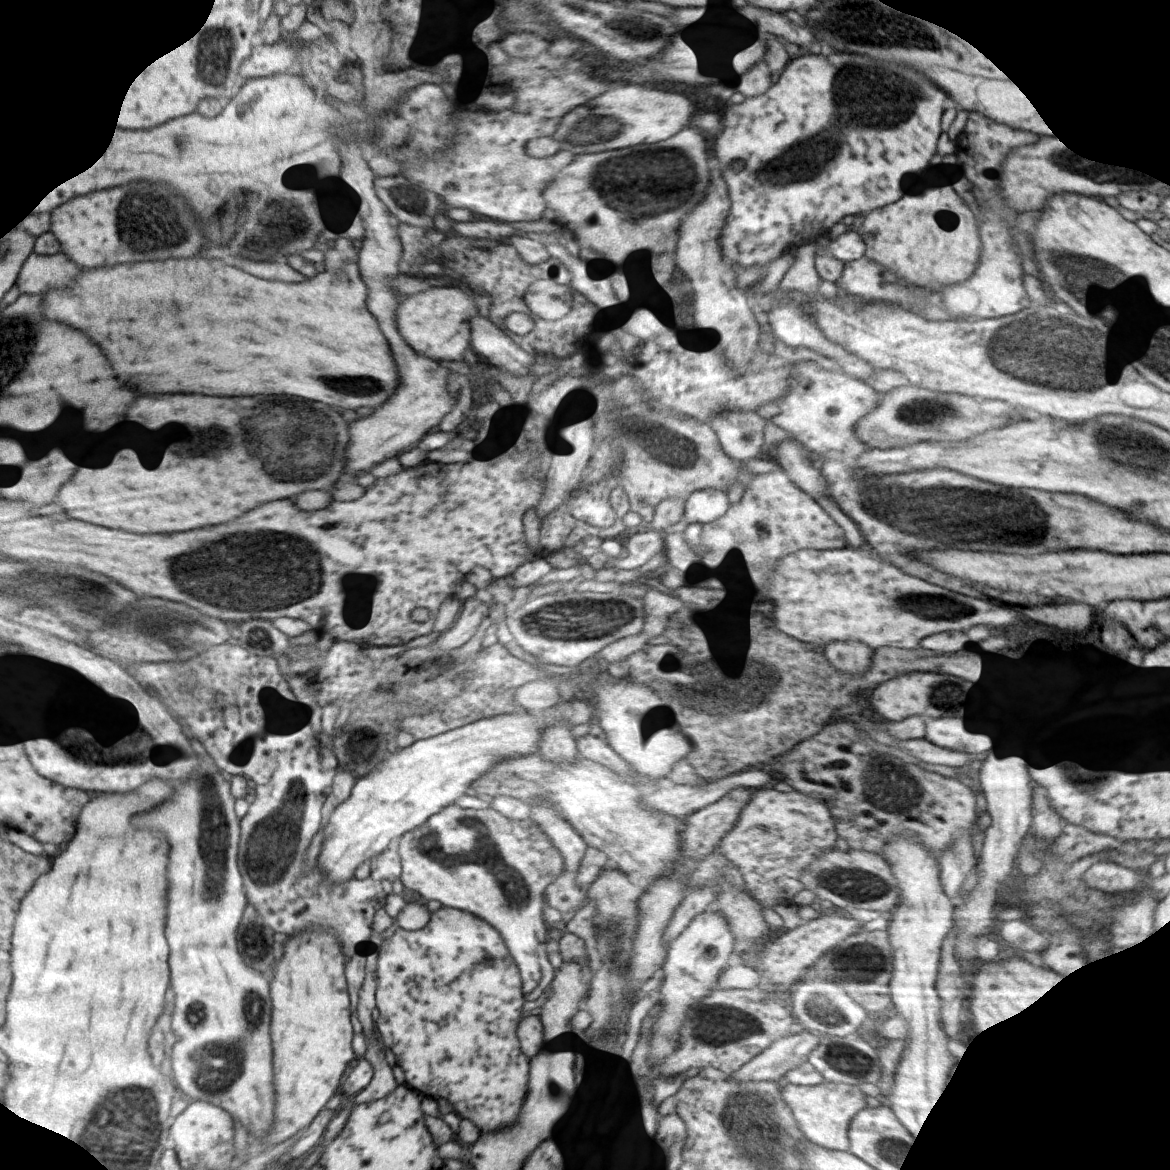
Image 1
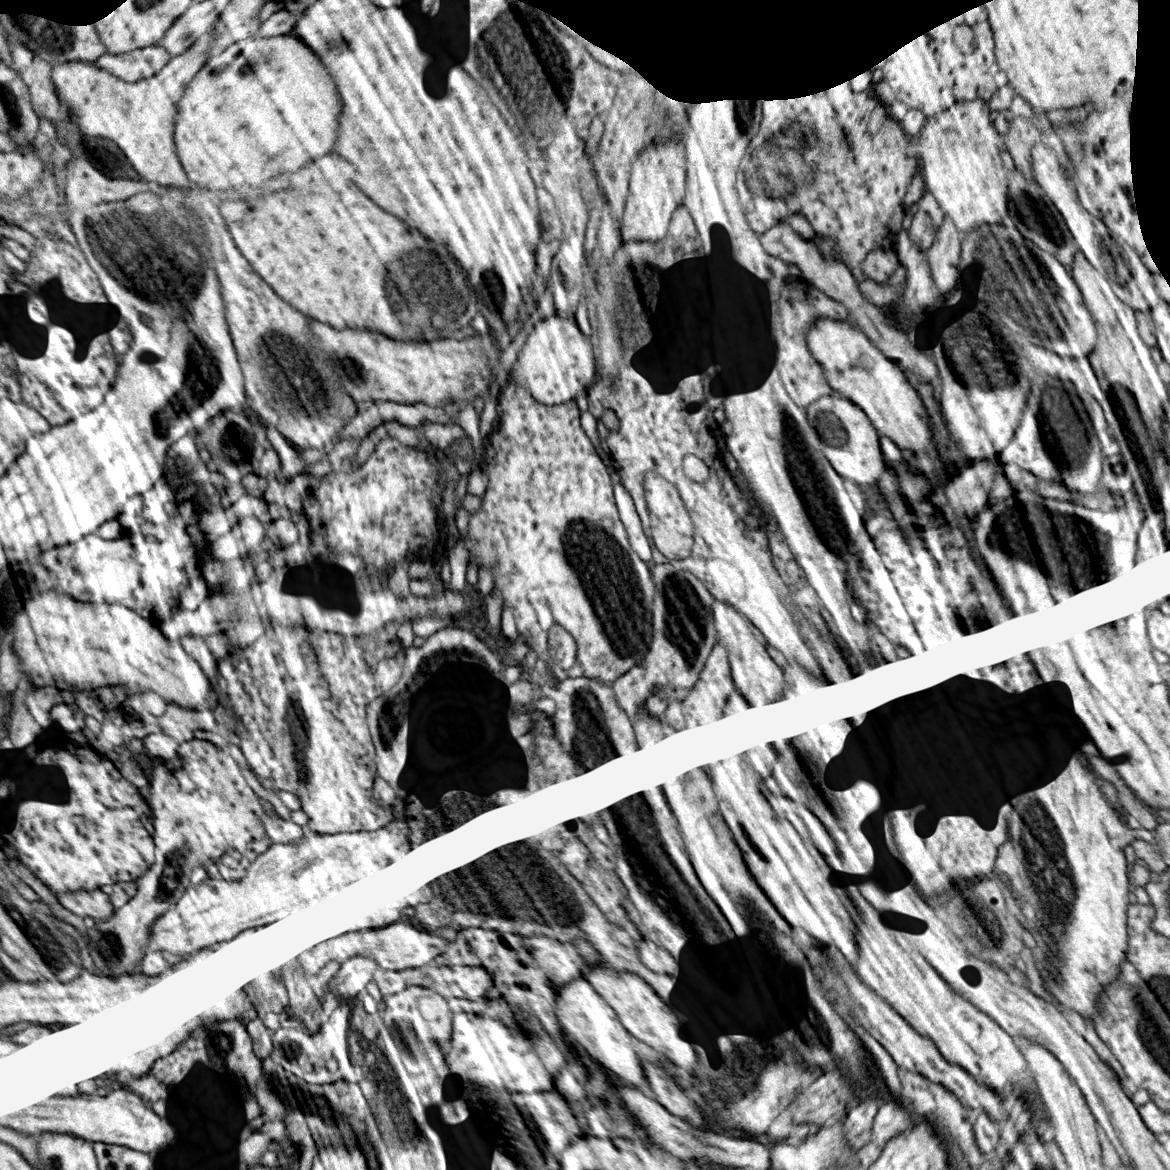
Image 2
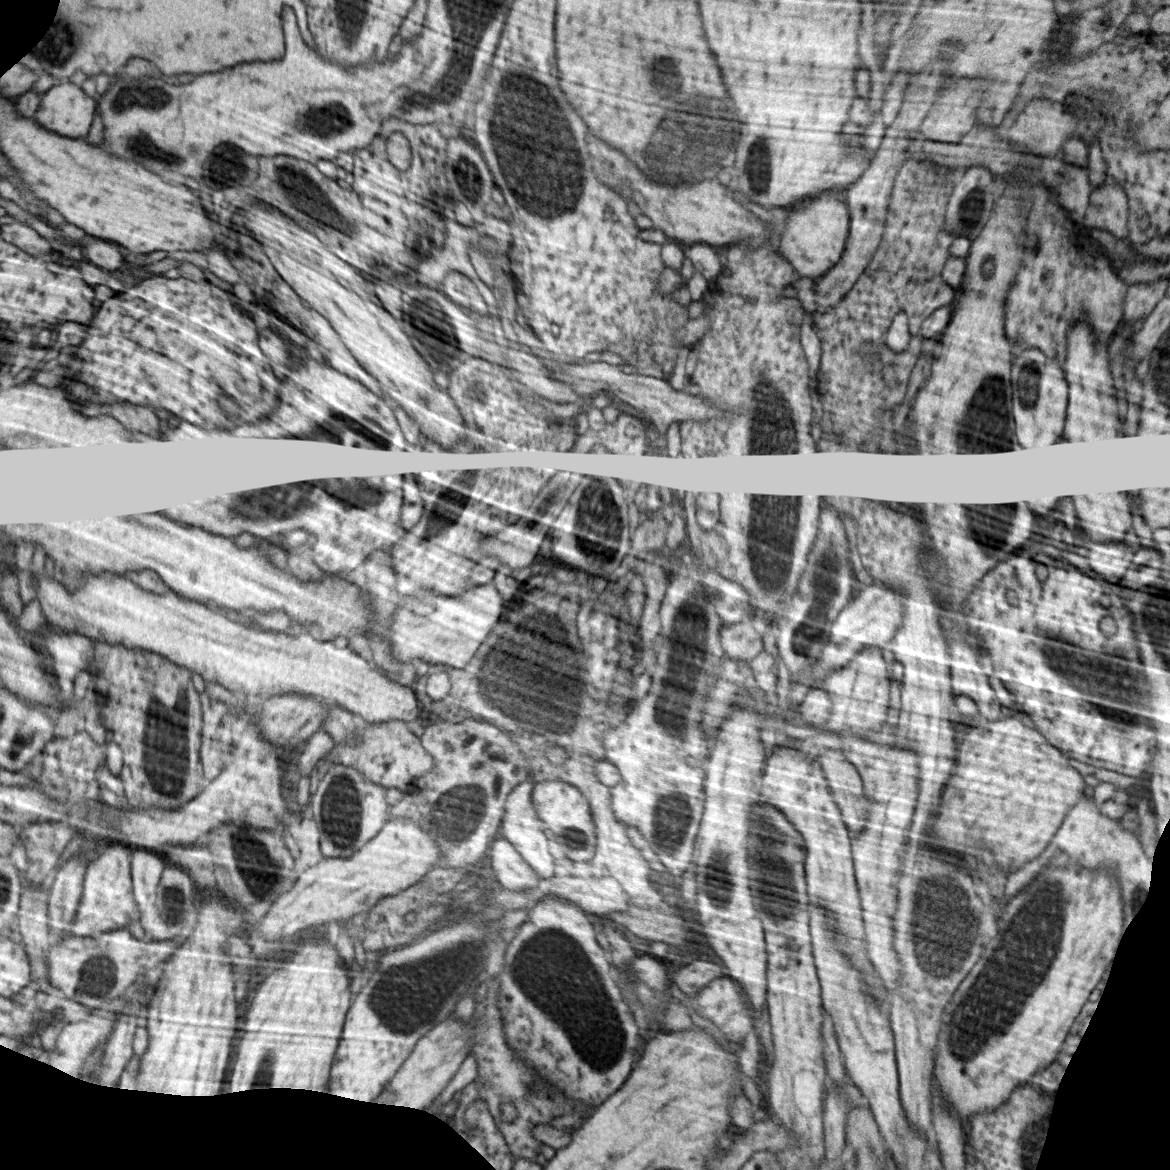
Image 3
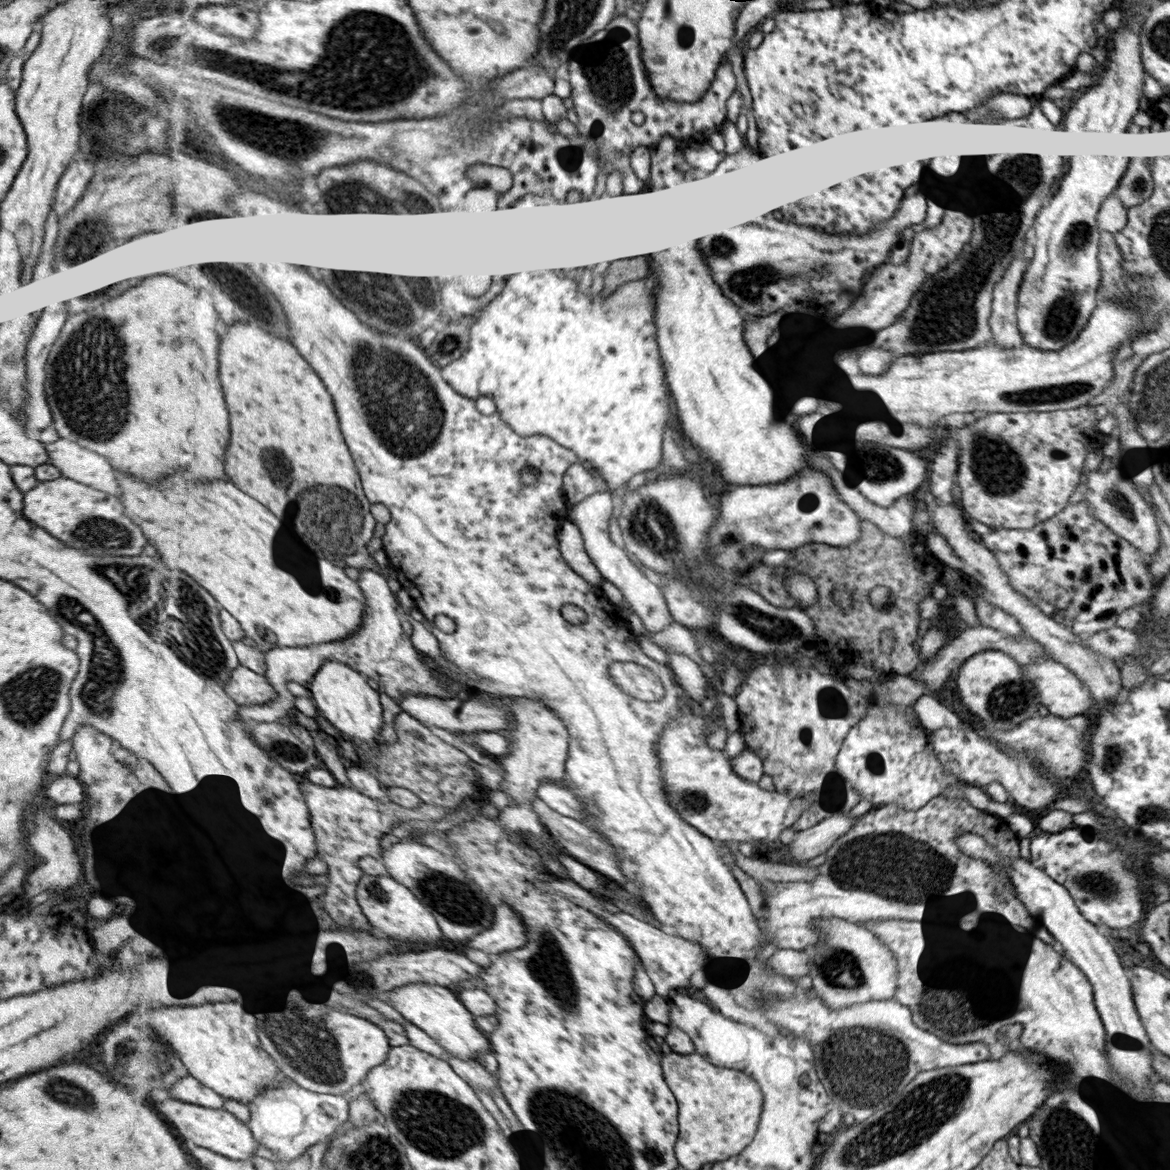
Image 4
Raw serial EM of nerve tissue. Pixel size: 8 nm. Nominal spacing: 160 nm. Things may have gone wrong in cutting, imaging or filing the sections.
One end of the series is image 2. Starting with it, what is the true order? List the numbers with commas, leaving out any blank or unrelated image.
2, 3, 1, 4

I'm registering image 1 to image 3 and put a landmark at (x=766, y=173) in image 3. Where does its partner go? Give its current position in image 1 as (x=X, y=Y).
(x=344, y=372)

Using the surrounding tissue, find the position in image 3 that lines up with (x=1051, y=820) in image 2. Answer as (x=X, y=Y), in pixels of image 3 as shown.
(x=1074, y=886)

